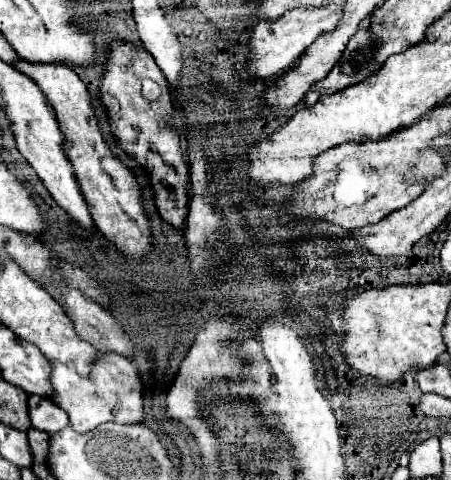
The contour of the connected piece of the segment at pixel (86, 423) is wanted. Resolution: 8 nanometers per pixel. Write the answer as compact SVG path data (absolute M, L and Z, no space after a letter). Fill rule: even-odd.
M98 353L98 361L92 373L92 379L80 377L74 369L68 369L62 363L52 363L52 385L54 385L54 403L70 415L74 431L88 433L102 423L144 423L144 379L134 367L132 361L120 355Z

